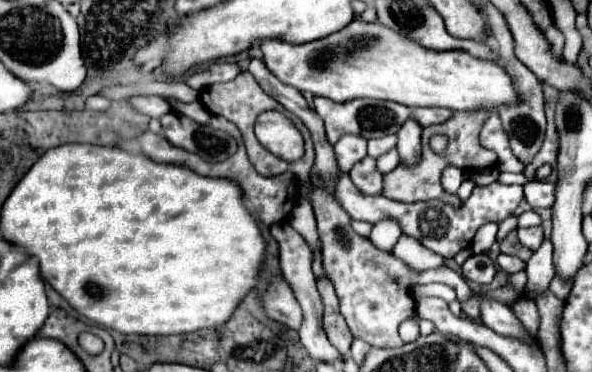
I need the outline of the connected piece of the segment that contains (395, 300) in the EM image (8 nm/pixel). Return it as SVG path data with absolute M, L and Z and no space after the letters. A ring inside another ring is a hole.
M253 58L249 64L249 72L253 78L259 82L259 86L273 96L277 102L281 102L287 110L291 110L295 116L303 120L303 124L311 130L313 144L315 144L315 166L311 172L313 180L313 196L311 204L315 210L317 218L317 228L319 228L319 240L321 240L321 258L323 258L323 270L325 276L333 282L337 298L339 298L339 310L353 332L353 336L363 338L371 346L377 348L399 348L403 346L403 340L399 338L399 324L405 320L415 320L419 318L415 310L415 302L411 298L411 286L413 284L427 284L427 282L441 282L451 286L457 292L457 300L465 302L471 298L471 288L465 282L463 276L459 276L455 270L443 266L437 270L427 270L427 272L413 272L407 268L399 258L395 258L391 252L383 252L371 244L369 238L363 238L355 234L351 228L349 214L343 210L339 200L333 194L333 186L339 176L339 166L335 160L333 146L325 138L325 126L319 114L309 108L301 92L293 86L283 84L273 72L269 72L259 58Z

